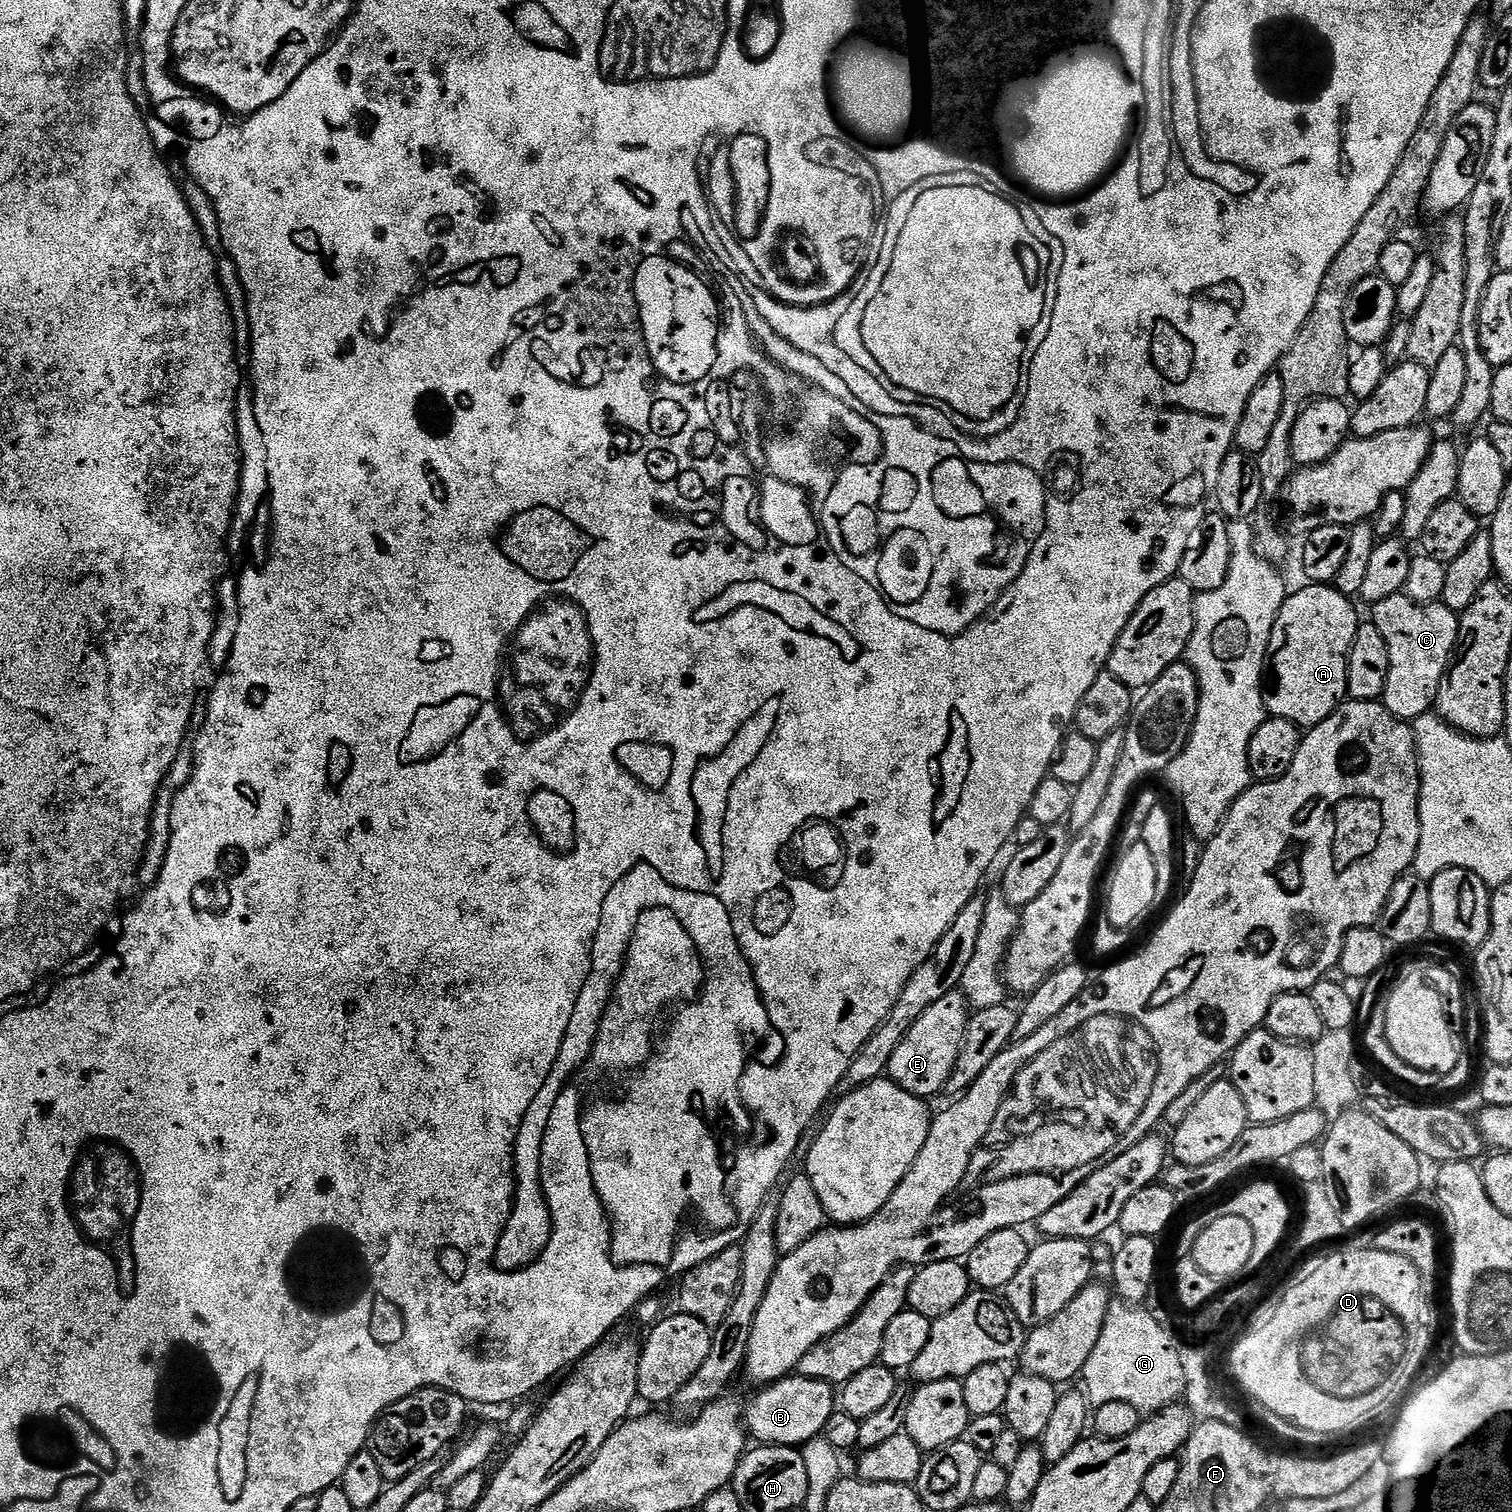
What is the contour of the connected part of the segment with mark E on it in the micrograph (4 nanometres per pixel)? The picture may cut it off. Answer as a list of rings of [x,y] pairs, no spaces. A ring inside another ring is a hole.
[[[959,990],[934,1002],[934,1006],[930,1006],[914,1026],[910,1026],[910,1034],[898,1042],[898,1050],[894,1050],[894,1058],[890,1058],[888,1063],[887,1079],[921,1098],[932,1098],[935,1092],[943,1093],[954,1070],[954,1062],[958,1062],[958,1050],[962,1050],[969,1015],[968,1002]]]

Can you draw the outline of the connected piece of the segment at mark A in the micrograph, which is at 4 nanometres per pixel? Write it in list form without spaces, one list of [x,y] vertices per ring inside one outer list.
[[[1305,583],[1305,588],[1293,591],[1284,599],[1282,610],[1278,610],[1278,618],[1274,622],[1274,630],[1270,634],[1270,642],[1268,643],[1268,654],[1264,662],[1264,679],[1262,687],[1264,690],[1264,706],[1268,716],[1277,716],[1278,718],[1286,718],[1290,722],[1299,724],[1301,729],[1307,730],[1321,724],[1326,718],[1330,718],[1332,713],[1345,703],[1348,696],[1348,655],[1350,654],[1350,646],[1354,642],[1354,634],[1362,623],[1362,617],[1356,613],[1356,608],[1349,597],[1342,595],[1332,584],[1313,584]]]

